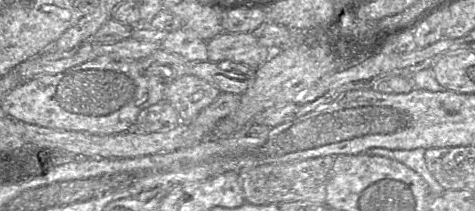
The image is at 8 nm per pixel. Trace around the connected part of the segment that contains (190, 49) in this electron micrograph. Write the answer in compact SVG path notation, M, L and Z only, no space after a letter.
M180 29L170 32L160 47L165 51L178 54L190 62L208 61L207 41L196 36L193 31Z

